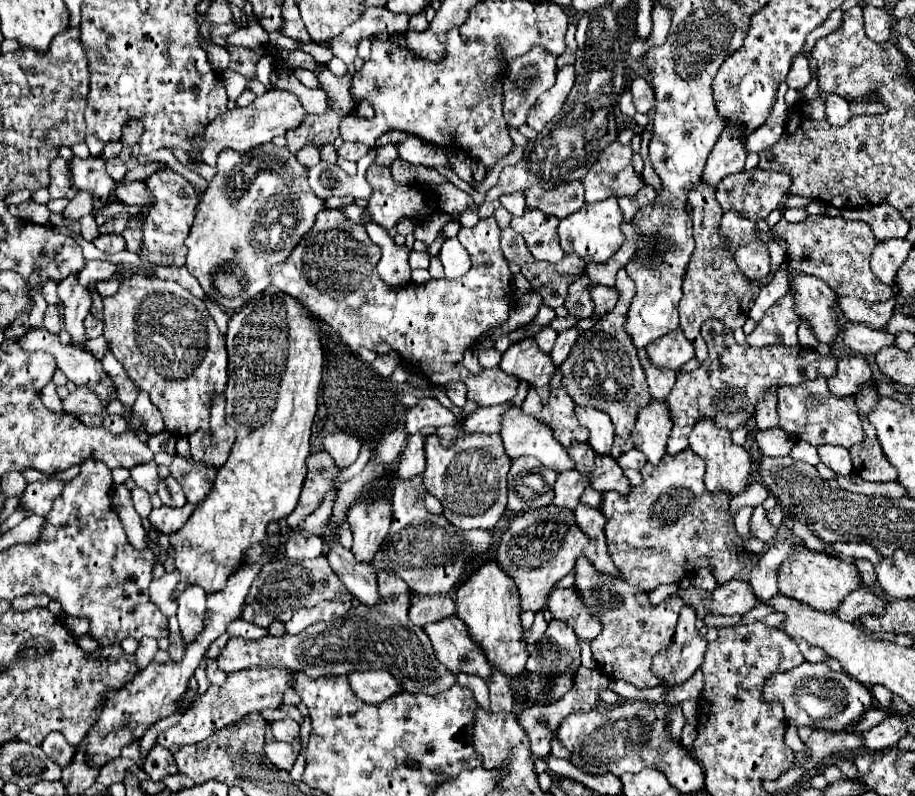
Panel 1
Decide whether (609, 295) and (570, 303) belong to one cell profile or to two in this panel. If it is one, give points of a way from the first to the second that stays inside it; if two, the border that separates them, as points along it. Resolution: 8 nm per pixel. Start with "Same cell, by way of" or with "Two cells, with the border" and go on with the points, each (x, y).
Two cells, with the border (592, 317), (594, 304), (593, 300), (591, 300), (588, 287), (591, 287), (594, 284)

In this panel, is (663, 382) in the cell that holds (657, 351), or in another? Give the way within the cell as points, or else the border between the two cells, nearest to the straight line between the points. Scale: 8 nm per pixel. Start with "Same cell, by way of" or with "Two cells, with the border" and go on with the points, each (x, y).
Two cells, with the border (646, 347), (647, 357), (652, 365), (655, 365), (659, 368), (668, 368), (674, 371), (678, 371)

